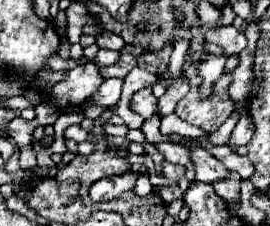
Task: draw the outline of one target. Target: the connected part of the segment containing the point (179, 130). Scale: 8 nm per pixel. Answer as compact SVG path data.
M175 113L165 115L165 117L161 119L159 131L161 131L163 135L177 133L177 135L183 135L183 137L203 137L203 135L207 135L203 129L193 127L193 125L187 125L187 123L185 123L183 119L179 119Z

